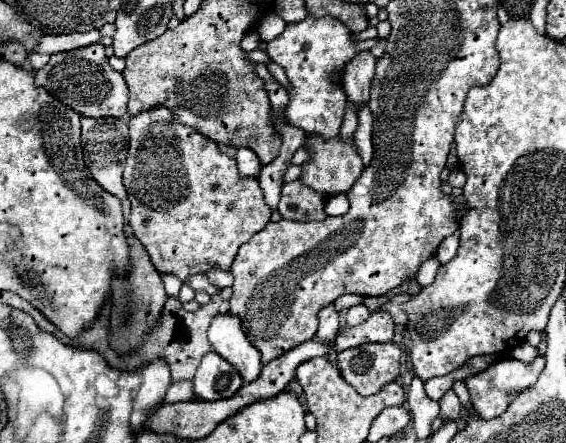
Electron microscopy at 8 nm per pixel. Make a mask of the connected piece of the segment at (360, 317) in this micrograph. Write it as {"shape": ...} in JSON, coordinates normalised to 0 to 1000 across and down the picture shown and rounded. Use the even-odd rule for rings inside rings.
{"shape":[[[629,688],[629,693],[618,693],[618,698],[615,698],[615,707],[611,707],[611,729],[625,738],[625,734],[643,729],[650,716],[654,716],[650,693],[647,693],[647,688]]]}

